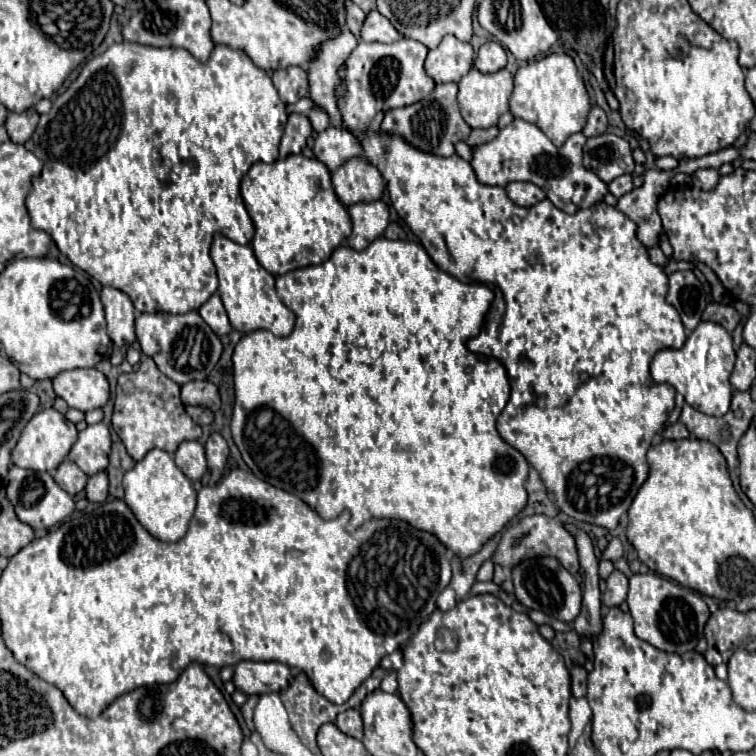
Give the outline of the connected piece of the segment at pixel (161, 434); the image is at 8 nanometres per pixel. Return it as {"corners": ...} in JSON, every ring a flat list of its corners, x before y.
{"corners":[[151,358,141,362,139,370,119,376,113,406,113,428,133,460,141,460,151,448,161,448,173,454,183,440,197,440,201,436,201,426,185,412,179,392,181,386,169,380]]}

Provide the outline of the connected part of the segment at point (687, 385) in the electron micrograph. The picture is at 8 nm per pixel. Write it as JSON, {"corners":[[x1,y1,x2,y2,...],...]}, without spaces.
{"corners":[[701,322,691,336,687,338,685,346,681,350,661,350,651,362,651,384,671,384,679,394,685,396,685,402,697,408,703,414,709,416,723,416,729,410,731,402,731,384,729,384,729,374,735,364,735,350,733,350,733,340,731,334,713,322]]}

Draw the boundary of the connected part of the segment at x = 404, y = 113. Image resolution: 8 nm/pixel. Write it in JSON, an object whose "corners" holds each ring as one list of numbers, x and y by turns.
{"corners":[[455,82,437,84,437,88,425,100,421,100,417,104,389,110,385,114,381,130,387,130,391,134,399,134,415,148,419,148,423,152,439,154,439,156,451,156,455,152,455,144,459,140,467,140,467,136,471,132,471,128,461,118,459,108,457,108,457,84]]}

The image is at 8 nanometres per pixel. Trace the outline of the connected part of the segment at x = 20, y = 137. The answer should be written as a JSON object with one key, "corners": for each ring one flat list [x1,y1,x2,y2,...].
{"corners":[[29,108,29,110,19,112,19,114,11,112,7,116,5,128,7,128,7,132,9,132,9,136,11,136,11,140,15,144,25,144,31,138,31,134,35,132,37,122,39,122,37,110,35,108]]}

